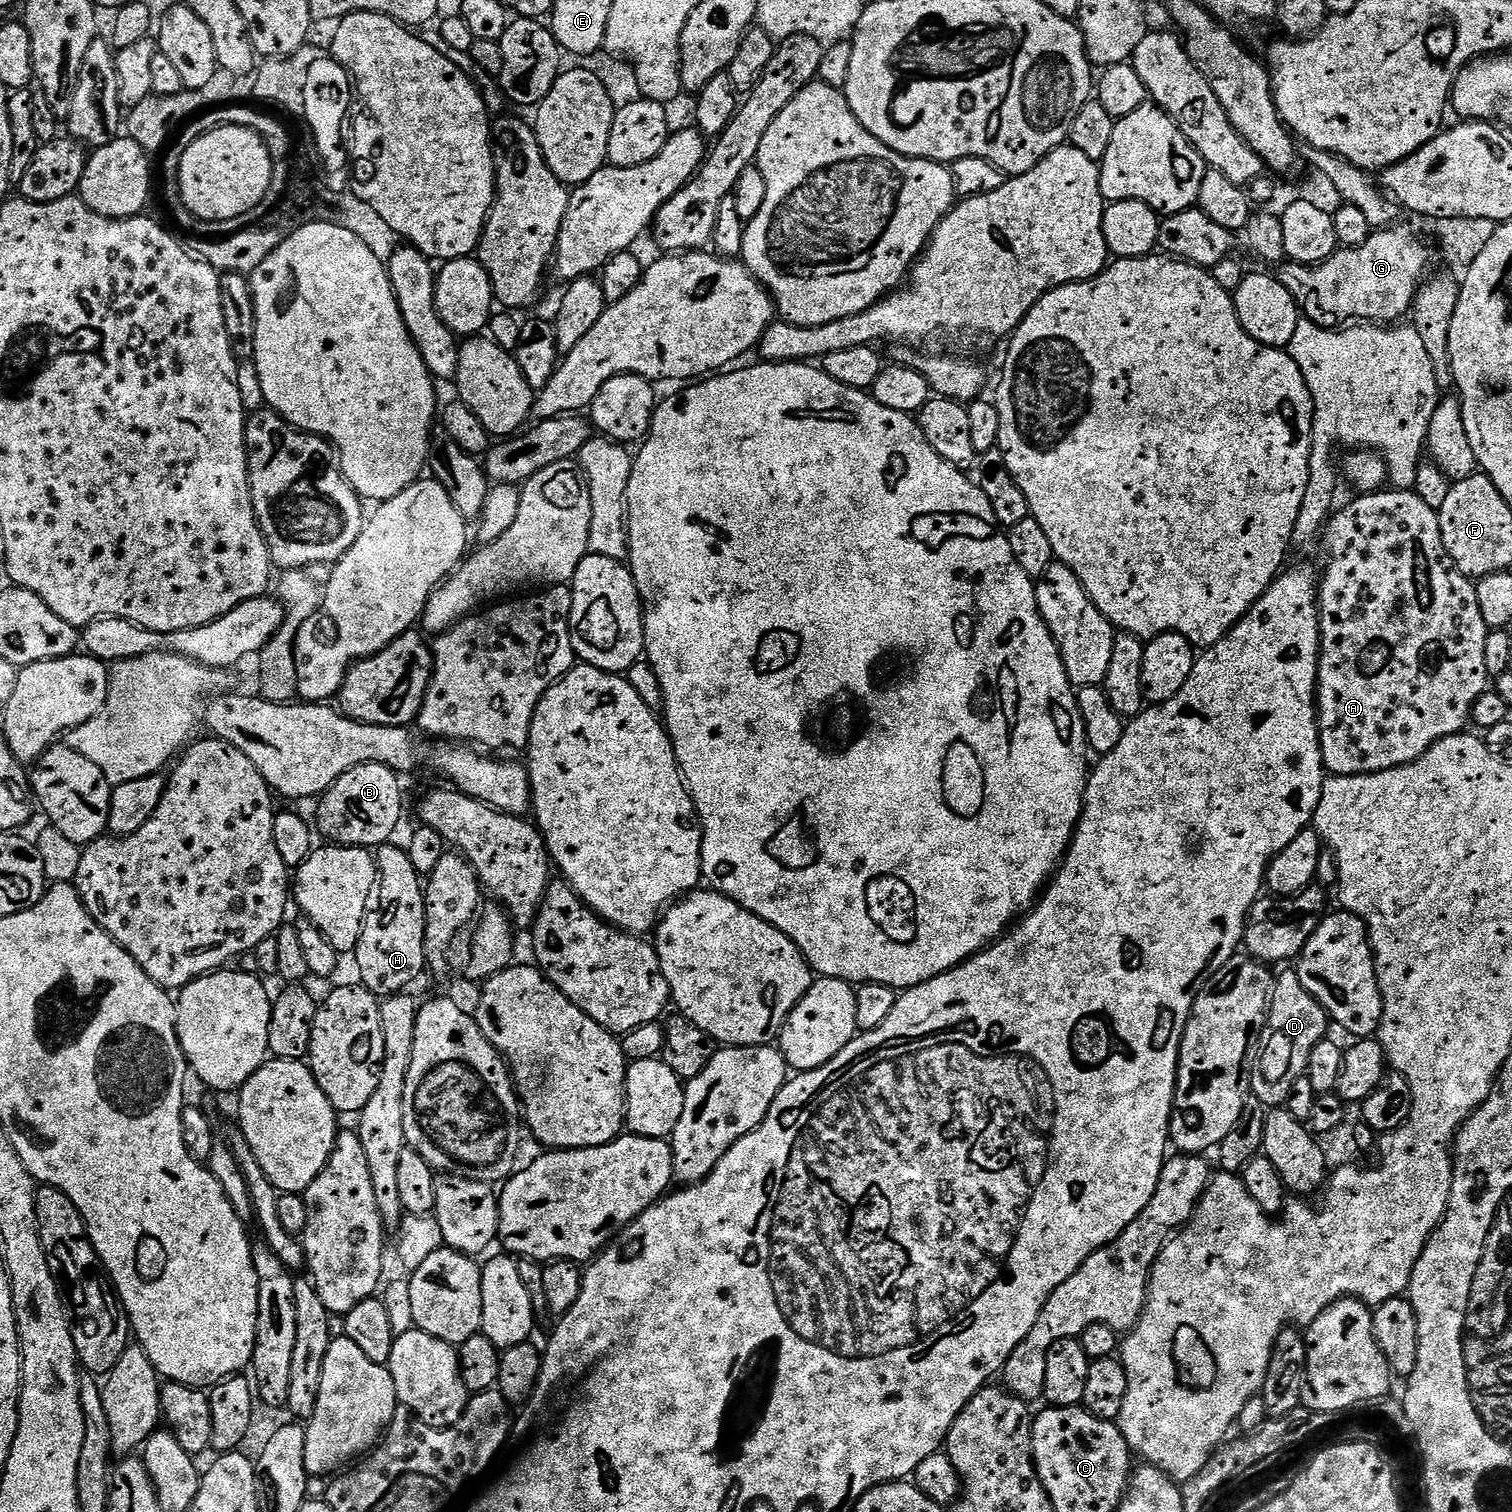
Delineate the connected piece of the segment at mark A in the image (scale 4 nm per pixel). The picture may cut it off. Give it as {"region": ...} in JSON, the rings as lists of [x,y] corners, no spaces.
{"region":[[[1381,490],[1355,497],[1345,508],[1337,507],[1328,517],[1322,529],[1322,544],[1328,551],[1328,565],[1318,580],[1318,599],[1320,601],[1320,665],[1316,675],[1316,714],[1320,721],[1320,745],[1325,769],[1333,776],[1357,776],[1406,766],[1430,746],[1442,738],[1461,735],[1464,727],[1469,727],[1474,710],[1474,702],[1483,692],[1489,691],[1490,677],[1486,670],[1486,638],[1489,628],[1482,609],[1478,606],[1475,583],[1463,576],[1458,566],[1450,558],[1442,542],[1440,517],[1419,497],[1415,490]]]}

